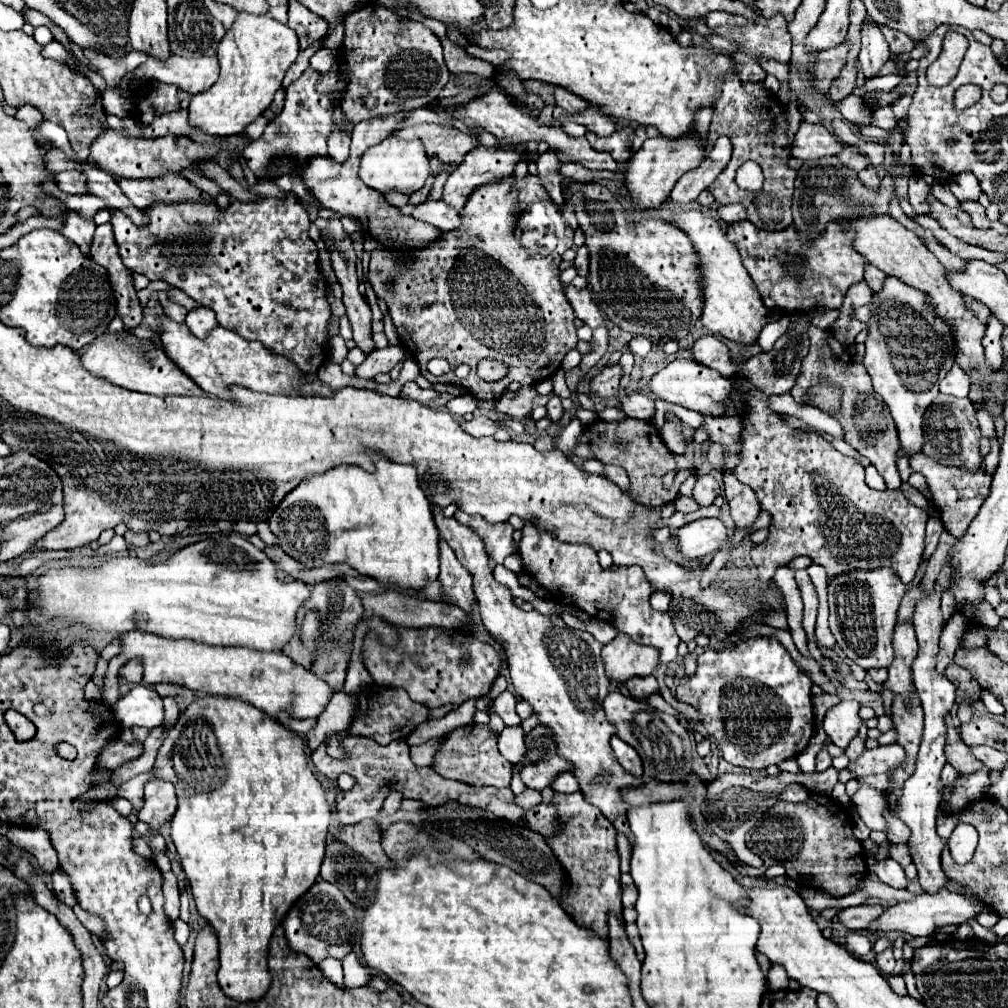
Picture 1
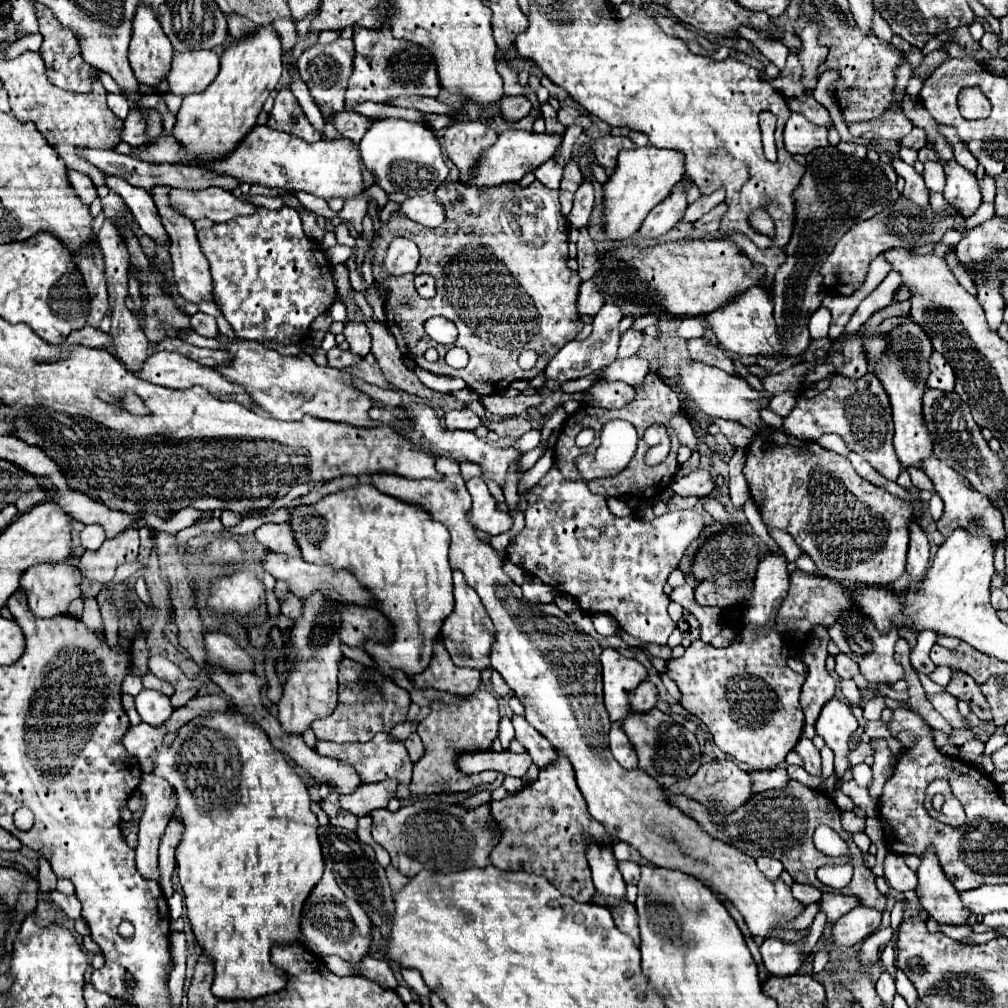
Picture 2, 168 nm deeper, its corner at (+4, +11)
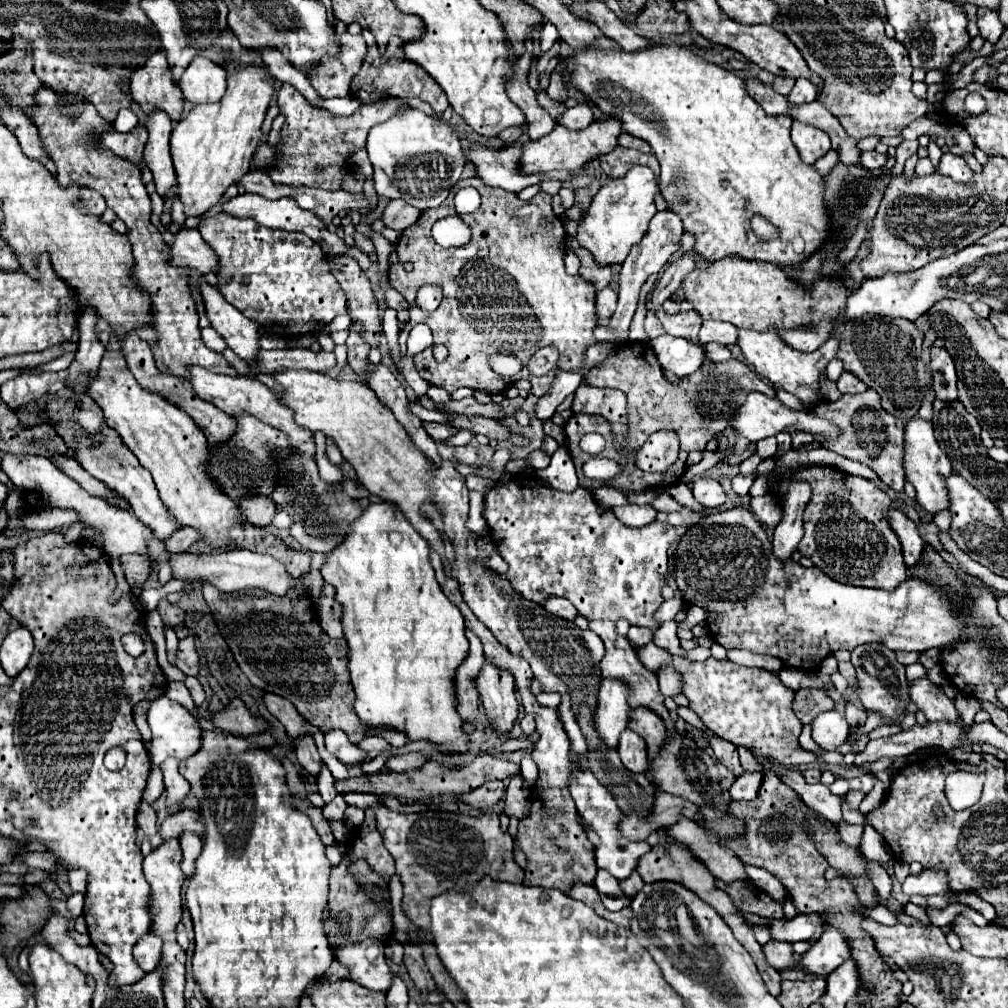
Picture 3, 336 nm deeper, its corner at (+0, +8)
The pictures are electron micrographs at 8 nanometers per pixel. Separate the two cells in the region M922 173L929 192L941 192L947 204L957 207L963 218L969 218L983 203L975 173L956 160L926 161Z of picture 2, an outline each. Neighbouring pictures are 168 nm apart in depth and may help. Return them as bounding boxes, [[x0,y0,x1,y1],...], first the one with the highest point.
[[941,160,983,218],[922,161,946,192]]

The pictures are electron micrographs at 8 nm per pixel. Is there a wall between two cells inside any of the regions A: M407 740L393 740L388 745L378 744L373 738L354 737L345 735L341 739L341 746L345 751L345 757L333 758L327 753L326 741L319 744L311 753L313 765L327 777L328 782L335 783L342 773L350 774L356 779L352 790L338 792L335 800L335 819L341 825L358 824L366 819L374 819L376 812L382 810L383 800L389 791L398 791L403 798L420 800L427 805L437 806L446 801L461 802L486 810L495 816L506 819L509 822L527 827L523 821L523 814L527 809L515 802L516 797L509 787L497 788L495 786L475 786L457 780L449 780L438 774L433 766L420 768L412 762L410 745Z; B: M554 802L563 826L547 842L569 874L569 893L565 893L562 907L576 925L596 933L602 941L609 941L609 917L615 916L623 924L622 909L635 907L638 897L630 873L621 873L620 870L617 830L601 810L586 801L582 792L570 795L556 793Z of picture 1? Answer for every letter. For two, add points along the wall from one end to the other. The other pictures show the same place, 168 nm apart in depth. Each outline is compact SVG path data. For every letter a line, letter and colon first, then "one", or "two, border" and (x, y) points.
A: one
B: two, border (621, 873), (619, 883), (623, 907)

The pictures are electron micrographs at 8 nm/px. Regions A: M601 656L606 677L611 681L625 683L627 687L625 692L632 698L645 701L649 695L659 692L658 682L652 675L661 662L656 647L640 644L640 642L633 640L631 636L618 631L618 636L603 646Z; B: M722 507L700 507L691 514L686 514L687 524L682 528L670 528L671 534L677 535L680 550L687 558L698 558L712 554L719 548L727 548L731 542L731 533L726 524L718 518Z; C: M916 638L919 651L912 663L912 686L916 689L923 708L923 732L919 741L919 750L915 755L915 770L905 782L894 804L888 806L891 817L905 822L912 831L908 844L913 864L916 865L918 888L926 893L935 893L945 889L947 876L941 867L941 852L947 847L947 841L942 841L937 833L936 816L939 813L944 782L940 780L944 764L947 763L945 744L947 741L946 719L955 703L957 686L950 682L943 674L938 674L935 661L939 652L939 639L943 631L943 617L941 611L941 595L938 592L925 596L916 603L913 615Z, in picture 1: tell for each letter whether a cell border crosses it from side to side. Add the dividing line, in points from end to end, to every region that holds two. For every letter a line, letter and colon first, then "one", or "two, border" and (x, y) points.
A: two, border (651, 675), (633, 675), (624, 682)
B: two, border (717, 517), (701, 517), (687, 523)
C: one

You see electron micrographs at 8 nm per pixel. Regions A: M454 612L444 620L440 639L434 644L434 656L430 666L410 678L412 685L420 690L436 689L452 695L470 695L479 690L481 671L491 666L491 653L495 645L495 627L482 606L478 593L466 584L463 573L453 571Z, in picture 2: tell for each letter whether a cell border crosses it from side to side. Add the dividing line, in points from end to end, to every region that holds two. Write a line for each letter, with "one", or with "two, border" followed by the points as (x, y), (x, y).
A: two, border (440, 638), (445, 651), (457, 666), (474, 668), (480, 672)

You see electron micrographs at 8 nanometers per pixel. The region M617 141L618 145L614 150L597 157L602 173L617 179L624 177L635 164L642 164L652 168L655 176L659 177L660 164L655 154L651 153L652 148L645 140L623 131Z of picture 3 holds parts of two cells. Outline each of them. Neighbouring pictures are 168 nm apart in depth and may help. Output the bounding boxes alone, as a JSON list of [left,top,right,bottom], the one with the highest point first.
[[617,131,652,153],[597,145,661,179]]

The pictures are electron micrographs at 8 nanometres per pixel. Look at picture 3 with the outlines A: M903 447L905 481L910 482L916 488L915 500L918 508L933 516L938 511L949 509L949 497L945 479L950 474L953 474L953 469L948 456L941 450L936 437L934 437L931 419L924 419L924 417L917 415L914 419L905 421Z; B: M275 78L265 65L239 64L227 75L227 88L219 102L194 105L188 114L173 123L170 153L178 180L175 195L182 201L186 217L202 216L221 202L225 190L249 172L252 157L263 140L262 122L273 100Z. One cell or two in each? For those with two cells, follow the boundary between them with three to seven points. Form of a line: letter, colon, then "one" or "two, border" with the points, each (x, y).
A: one
B: one

